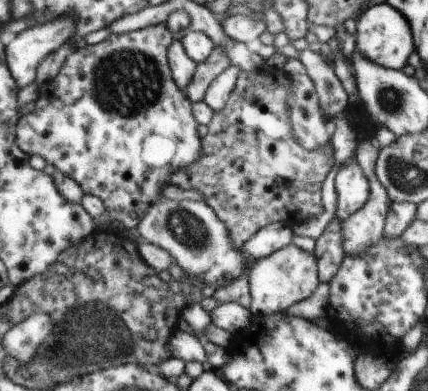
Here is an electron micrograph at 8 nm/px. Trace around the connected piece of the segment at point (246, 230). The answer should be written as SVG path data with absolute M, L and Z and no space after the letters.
M278 68L259 72L239 71L239 75L223 110L213 113L208 125L208 135L203 140L203 153L196 163L175 172L170 183L182 190L197 190L203 201L217 213L225 223L232 243L238 250L260 229L273 222L288 223L294 219L310 219L324 211L320 191L322 183L336 161L331 141L320 150L309 151L296 141L293 135L292 119L289 117L288 100L292 88L288 74Z

